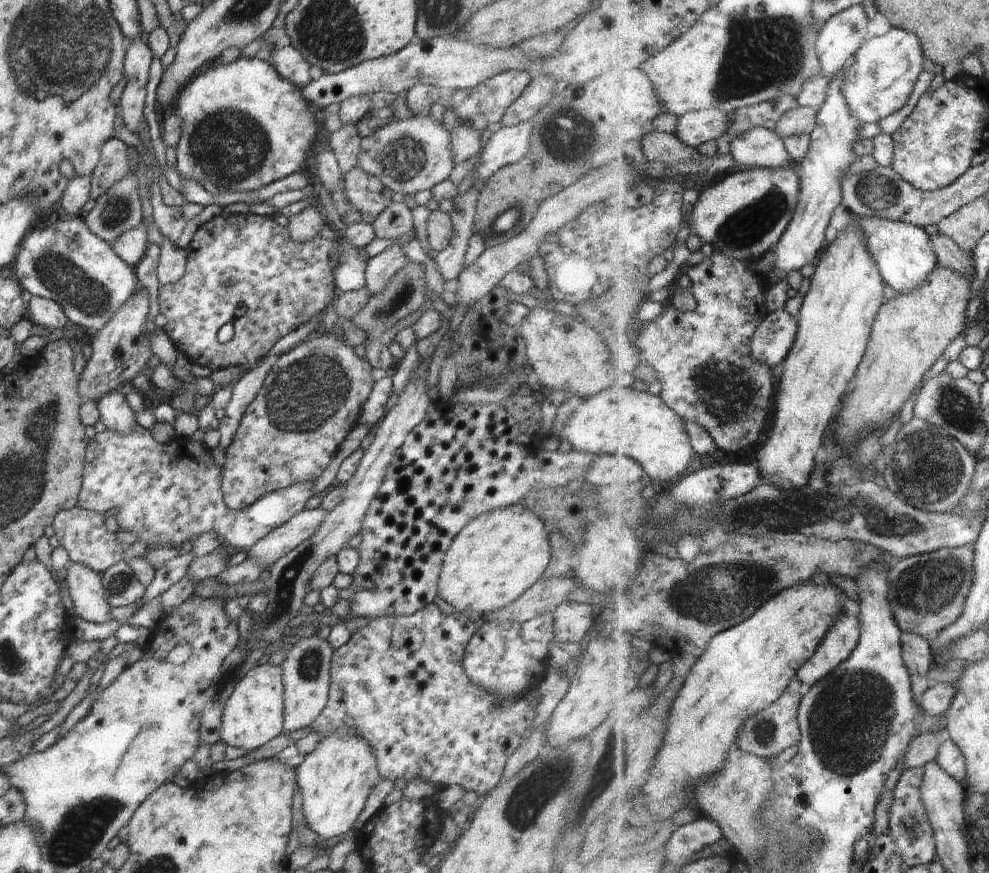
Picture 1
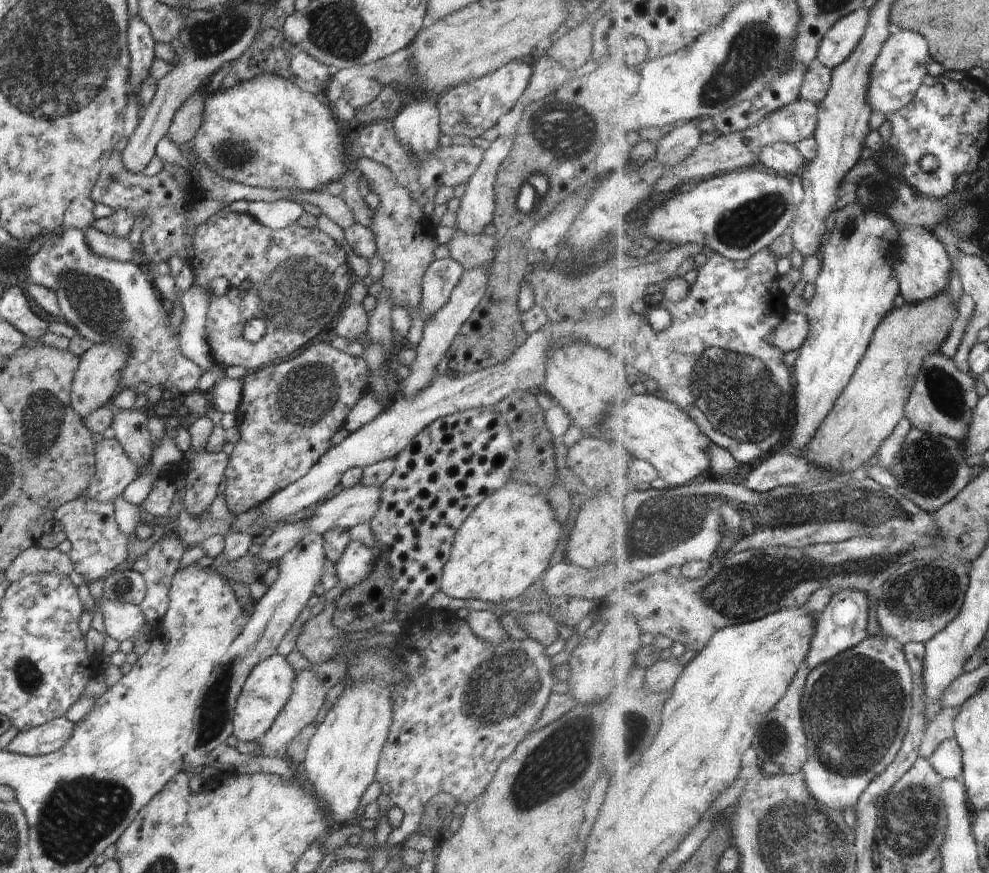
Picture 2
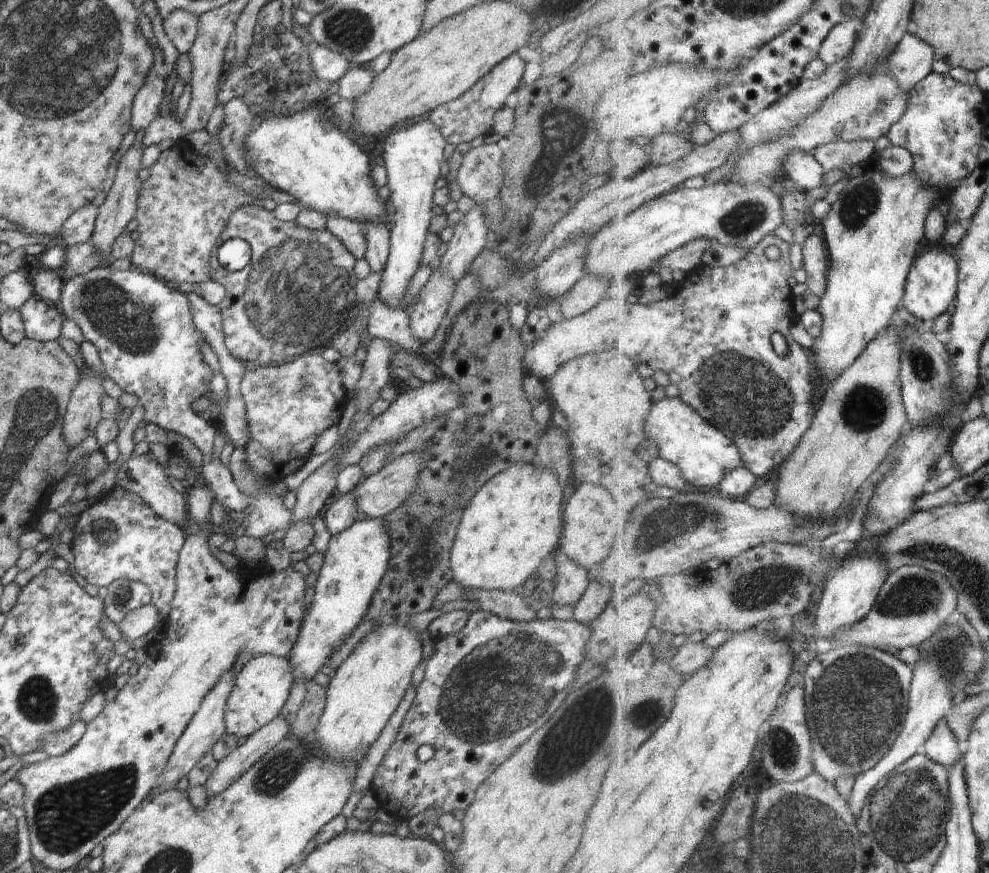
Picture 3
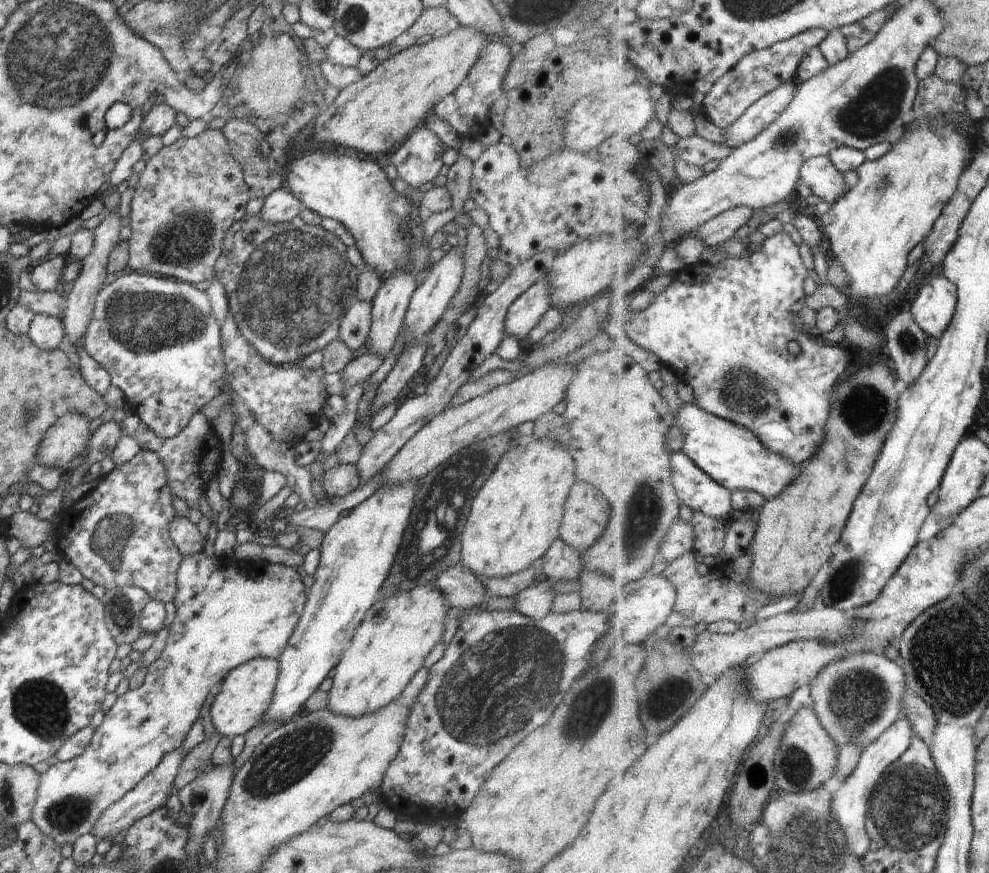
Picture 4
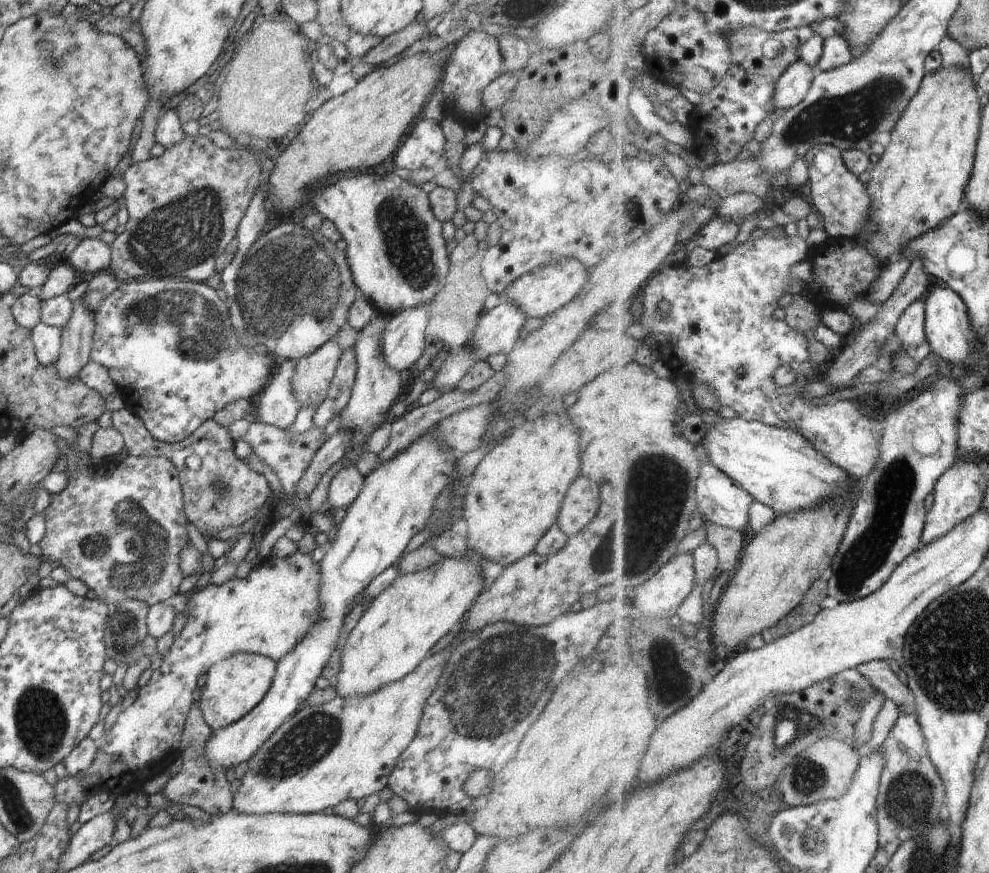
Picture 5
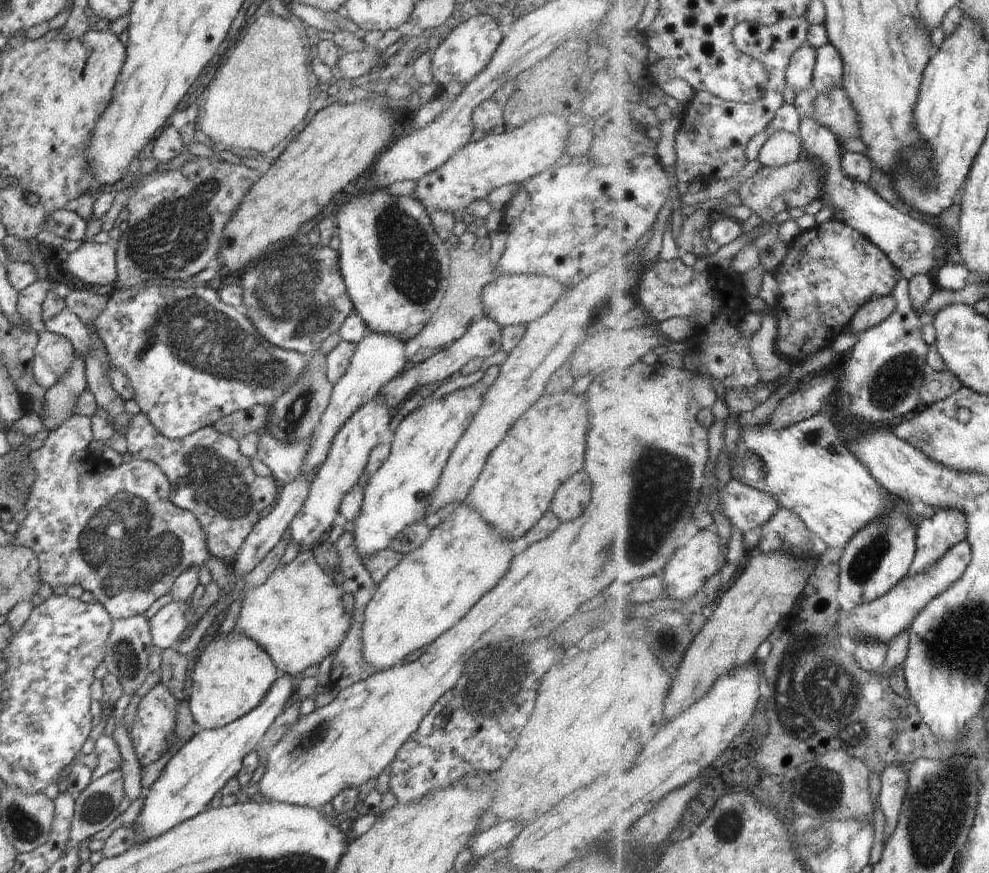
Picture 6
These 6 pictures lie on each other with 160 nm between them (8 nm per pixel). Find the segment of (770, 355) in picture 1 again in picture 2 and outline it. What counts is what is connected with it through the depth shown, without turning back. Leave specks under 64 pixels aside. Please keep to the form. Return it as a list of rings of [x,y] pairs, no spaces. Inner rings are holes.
[[[790,311],[776,329],[771,341],[773,345],[778,345],[786,352],[801,350],[806,342],[808,342],[810,331],[811,324],[808,315]]]

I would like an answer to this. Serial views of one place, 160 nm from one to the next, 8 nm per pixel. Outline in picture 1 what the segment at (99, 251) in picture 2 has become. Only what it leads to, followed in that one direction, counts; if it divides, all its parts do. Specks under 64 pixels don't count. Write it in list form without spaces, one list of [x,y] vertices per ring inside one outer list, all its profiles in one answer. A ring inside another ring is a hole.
[[[138,226],[122,233],[118,239],[109,242],[109,245],[116,256],[119,256],[128,266],[136,268],[149,246],[148,235]]]

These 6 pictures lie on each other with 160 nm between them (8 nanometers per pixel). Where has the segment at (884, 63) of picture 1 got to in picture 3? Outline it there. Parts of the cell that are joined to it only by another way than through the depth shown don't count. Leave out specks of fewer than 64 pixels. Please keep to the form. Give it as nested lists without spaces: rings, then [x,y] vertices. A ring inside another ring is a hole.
[[[907,34],[904,40],[898,45],[898,48],[893,52],[892,56],[890,56],[895,77],[900,79],[905,91],[909,93],[920,82],[935,72],[936,59],[935,48],[918,35],[912,34]]]

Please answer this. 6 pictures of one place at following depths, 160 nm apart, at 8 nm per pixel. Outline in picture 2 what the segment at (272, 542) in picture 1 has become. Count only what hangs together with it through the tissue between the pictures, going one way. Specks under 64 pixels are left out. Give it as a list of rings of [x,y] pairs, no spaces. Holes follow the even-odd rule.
[[[358,483],[317,505],[308,519],[309,532],[324,534],[331,528],[349,530],[362,522],[369,522],[381,503],[381,488]]]

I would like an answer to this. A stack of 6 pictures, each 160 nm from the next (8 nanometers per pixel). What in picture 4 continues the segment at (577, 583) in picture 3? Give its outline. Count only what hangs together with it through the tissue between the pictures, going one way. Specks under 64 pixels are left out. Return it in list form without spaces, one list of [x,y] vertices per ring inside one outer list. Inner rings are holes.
[[[558,537],[542,556],[540,560],[542,562],[541,570],[547,574],[550,580],[554,581],[563,578],[579,578],[582,572],[579,556],[578,550],[569,547]]]

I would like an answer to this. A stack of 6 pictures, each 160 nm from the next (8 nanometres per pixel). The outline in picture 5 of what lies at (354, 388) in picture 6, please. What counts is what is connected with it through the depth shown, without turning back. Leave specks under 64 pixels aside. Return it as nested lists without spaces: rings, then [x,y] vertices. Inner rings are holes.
[[[430,305],[412,307],[394,315],[381,334],[381,355],[398,374],[406,375],[424,350],[424,334]]]

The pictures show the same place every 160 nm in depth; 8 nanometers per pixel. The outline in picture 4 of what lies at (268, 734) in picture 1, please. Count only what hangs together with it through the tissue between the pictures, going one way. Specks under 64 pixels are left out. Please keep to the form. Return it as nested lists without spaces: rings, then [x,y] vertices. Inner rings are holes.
[[[253,658],[232,669],[220,686],[220,693],[211,704],[210,718],[215,730],[230,738],[246,734],[248,730],[260,724],[261,718],[271,703],[279,675],[279,660],[271,658]]]

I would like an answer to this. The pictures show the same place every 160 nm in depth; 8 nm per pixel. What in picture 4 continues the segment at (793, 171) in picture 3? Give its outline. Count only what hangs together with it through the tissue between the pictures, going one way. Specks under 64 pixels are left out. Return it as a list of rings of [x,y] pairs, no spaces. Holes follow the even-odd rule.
[[[829,155],[808,160],[801,170],[801,178],[814,194],[832,206],[843,199],[849,191],[844,172],[836,168]]]

